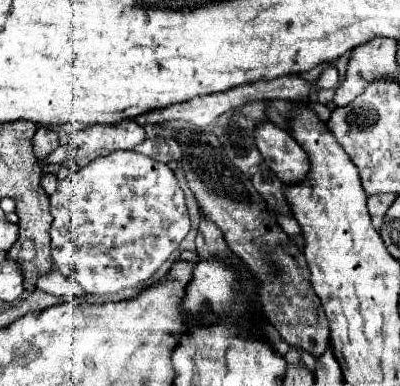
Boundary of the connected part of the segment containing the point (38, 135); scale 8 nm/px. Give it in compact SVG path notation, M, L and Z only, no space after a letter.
M39 128L32 139L32 145L35 156L41 160L59 146L59 136L55 132L51 132L51 130Z

